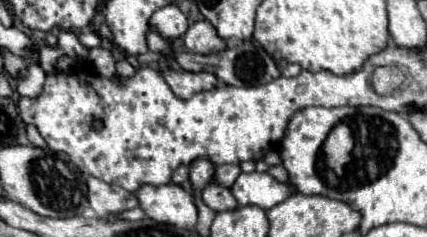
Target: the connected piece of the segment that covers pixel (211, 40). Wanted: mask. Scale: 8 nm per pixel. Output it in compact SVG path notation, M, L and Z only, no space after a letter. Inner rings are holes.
M199 20L189 26L187 34L183 36L183 44L193 54L215 54L225 50L225 40L221 40L215 28L207 20Z

